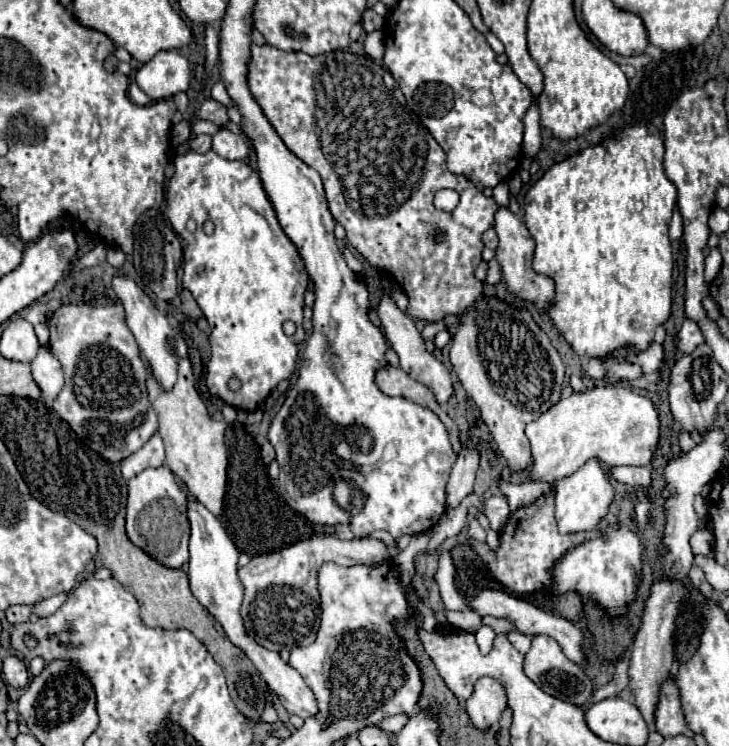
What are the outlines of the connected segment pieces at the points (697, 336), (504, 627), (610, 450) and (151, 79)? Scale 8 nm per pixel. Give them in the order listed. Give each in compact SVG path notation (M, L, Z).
M685 319L683 321L683 327L681 327L679 335L677 335L676 346L683 353L693 353L703 343L705 343L705 337L703 337L703 331L701 331L699 323L693 321L693 319Z
M483 617L483 623L493 627L495 633L503 633L503 635L509 635L513 631L513 623L507 621L507 619L495 619L495 617Z
M601 385L585 393L571 393L569 397L561 397L551 409L541 413L539 419L527 423L525 435L533 453L529 469L525 469L521 475L525 475L529 481L555 483L571 477L591 457L599 457L605 465L649 465L659 439L659 417L647 397L635 395L619 385Z
M159 51L137 71L135 81L153 101L171 99L189 89L191 69L179 51Z

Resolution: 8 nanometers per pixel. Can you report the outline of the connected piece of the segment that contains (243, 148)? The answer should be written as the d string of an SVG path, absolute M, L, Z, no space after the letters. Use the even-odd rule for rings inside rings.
M219 129L213 137L213 151L223 155L225 159L247 159L249 145L243 135L235 135L229 129Z

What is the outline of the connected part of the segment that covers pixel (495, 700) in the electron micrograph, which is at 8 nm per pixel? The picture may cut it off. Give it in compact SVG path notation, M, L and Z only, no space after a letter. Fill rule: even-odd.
M481 677L475 683L473 695L467 699L467 715L477 729L489 729L499 723L503 709L507 707L505 687L493 677Z

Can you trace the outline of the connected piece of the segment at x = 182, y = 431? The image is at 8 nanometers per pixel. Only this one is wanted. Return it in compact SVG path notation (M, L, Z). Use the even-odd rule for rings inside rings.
M189 357L179 359L179 379L173 389L165 391L153 377L149 361L147 367L147 395L159 417L159 435L165 443L165 465L187 485L187 491L203 503L213 515L219 517L227 487L227 447L225 447L225 423L209 417L203 399L195 389L195 375Z

